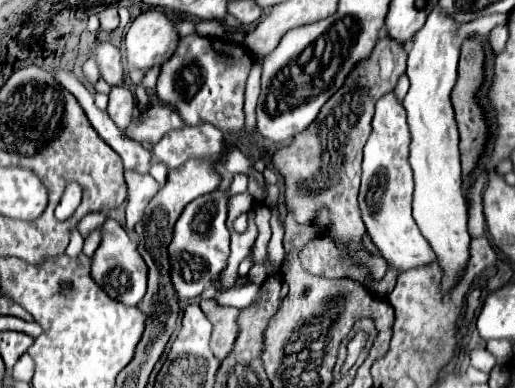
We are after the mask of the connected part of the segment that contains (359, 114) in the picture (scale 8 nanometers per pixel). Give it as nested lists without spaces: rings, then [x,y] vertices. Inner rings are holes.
[[[382,36],[376,46],[372,48],[372,54],[366,60],[360,60],[356,68],[348,74],[344,86],[322,106],[318,118],[306,128],[306,132],[300,132],[292,140],[290,146],[282,148],[274,156],[276,170],[284,176],[286,182],[286,206],[292,208],[296,222],[300,224],[312,224],[316,210],[320,206],[330,208],[332,218],[332,230],[330,236],[342,240],[358,262],[364,262],[374,278],[382,278],[388,264],[384,258],[370,256],[362,246],[360,238],[366,232],[360,208],[358,208],[358,186],[360,186],[360,162],[362,162],[362,148],[372,132],[372,118],[374,118],[374,104],[378,98],[382,98],[386,92],[392,92],[398,78],[406,72],[406,60],[408,52],[404,50],[404,44],[394,42],[390,36]],[[382,52],[392,52],[392,66],[380,66]]]

